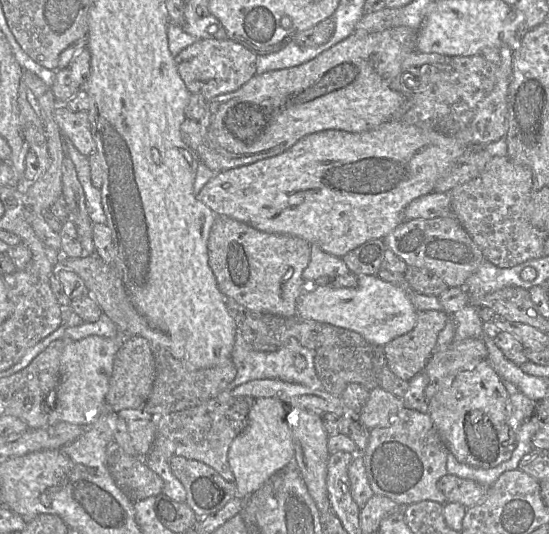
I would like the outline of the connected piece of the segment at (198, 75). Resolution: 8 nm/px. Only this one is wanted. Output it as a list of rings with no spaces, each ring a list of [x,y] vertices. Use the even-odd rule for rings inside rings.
[[[200,39],[174,57],[178,73],[189,92],[201,95],[207,101],[234,92],[249,81],[256,74],[257,58],[257,54],[228,39]]]

